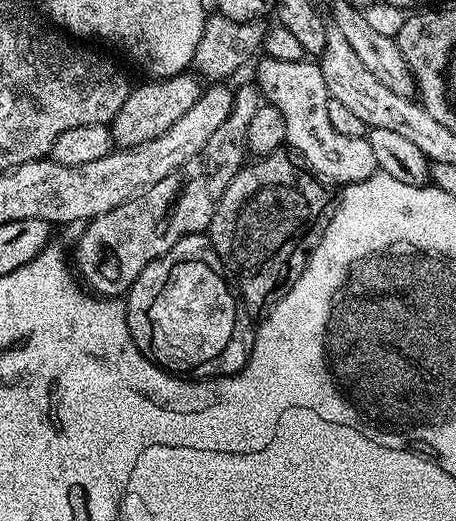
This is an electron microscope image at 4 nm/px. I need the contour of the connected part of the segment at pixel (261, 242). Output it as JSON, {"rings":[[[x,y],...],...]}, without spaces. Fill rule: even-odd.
{"rings":[[[284,152],[265,154],[253,162],[256,162],[253,166],[245,165],[238,170],[222,192],[214,208],[214,216],[210,220],[206,236],[212,241],[214,252],[220,258],[223,273],[230,279],[242,303],[243,313],[253,314],[256,320],[260,320],[306,273],[308,259],[315,251],[318,240],[322,240],[322,232],[332,218],[334,198],[333,195],[332,198],[328,195],[329,187],[319,177],[313,176],[303,165],[295,166]]]}

